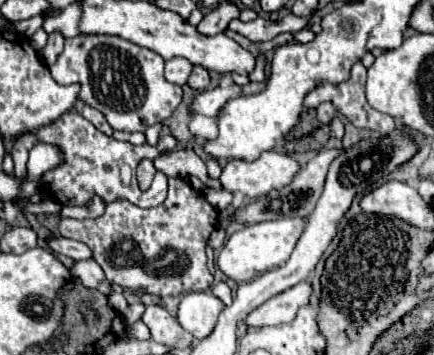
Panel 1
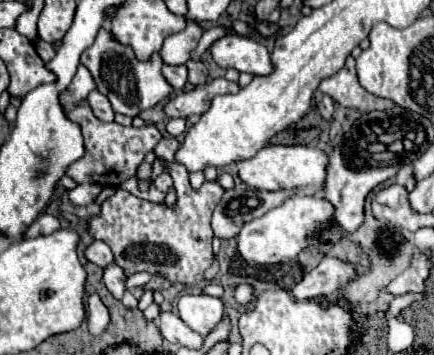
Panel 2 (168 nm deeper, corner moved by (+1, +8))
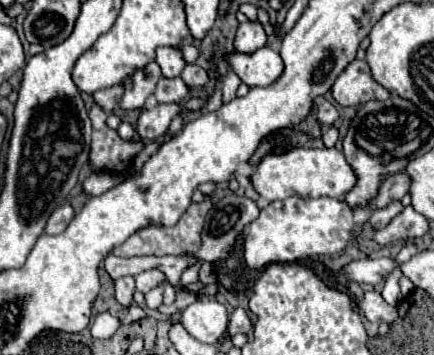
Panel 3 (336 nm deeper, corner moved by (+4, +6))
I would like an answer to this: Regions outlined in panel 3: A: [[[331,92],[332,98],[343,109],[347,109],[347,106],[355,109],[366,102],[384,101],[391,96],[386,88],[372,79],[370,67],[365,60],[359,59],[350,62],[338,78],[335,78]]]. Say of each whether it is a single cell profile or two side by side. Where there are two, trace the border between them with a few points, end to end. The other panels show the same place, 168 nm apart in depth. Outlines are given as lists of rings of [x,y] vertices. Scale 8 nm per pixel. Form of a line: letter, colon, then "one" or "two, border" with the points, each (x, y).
A: one

